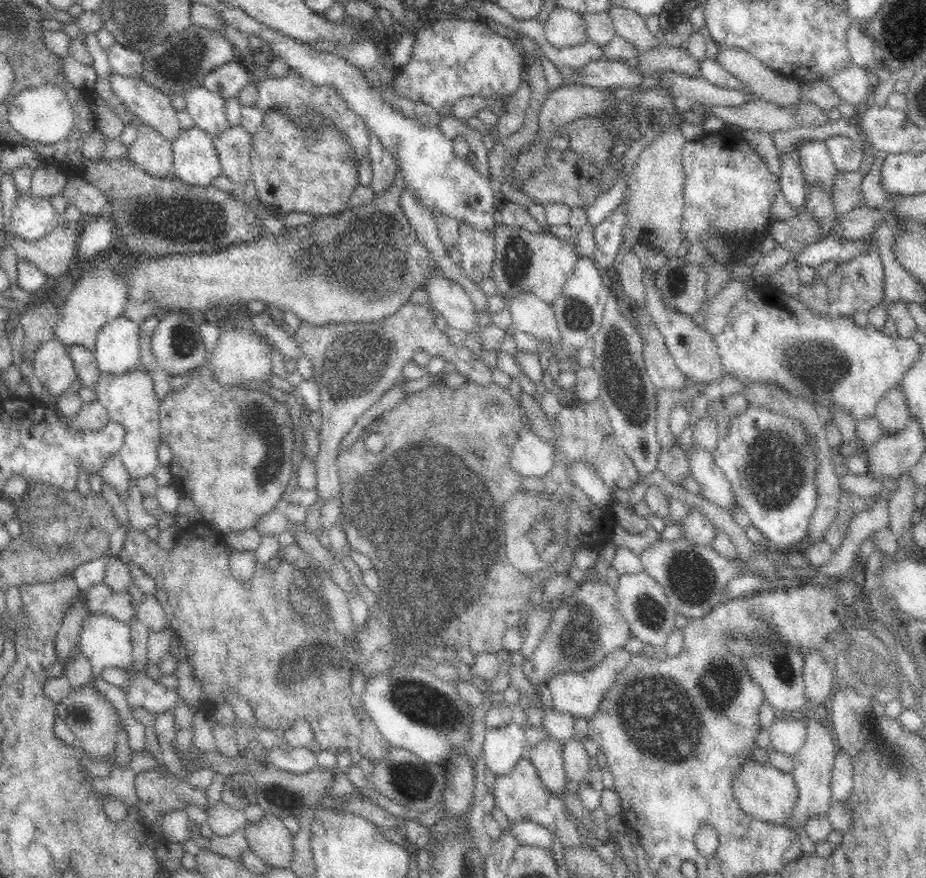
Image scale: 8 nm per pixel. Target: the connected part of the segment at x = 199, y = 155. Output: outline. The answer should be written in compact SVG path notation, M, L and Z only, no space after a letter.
M199 127L183 131L172 143L175 178L184 184L207 187L221 175L221 164L212 137Z

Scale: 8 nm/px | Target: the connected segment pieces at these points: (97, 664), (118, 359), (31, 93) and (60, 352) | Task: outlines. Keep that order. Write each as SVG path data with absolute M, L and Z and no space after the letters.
M108 614L86 615L76 647L89 658L96 676L104 668L133 664L130 627Z
M124 315L102 327L93 350L101 373L122 374L140 362L140 328Z
M40 85L19 92L9 106L12 129L32 144L43 145L47 150L64 141L73 128L73 114L64 91L58 85Z
M55 336L42 342L36 352L32 352L34 374L42 388L50 395L59 396L70 391L72 381L77 377L68 347Z

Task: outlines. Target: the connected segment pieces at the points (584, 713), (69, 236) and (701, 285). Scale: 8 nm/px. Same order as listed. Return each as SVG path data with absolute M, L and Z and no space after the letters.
M626 647L616 648L608 653L602 660L584 672L566 671L550 676L546 686L550 690L553 706L556 710L568 713L573 717L582 716L585 719L592 718L598 710L598 704L602 696L608 692L608 688L614 684L616 674L630 662L632 653Z
M83 224L76 227L60 227L56 225L40 240L24 240L9 232L8 243L16 251L17 260L34 263L47 277L59 276L64 270L70 270L76 254L76 244Z
M678 254L667 256L657 270L664 302L684 314L694 315L706 300L709 270L701 262L690 262Z

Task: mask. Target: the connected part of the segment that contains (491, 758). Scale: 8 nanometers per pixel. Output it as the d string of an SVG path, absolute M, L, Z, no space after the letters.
M512 721L506 726L486 729L483 753L486 757L486 766L495 776L508 774L525 758L527 749L523 727Z

